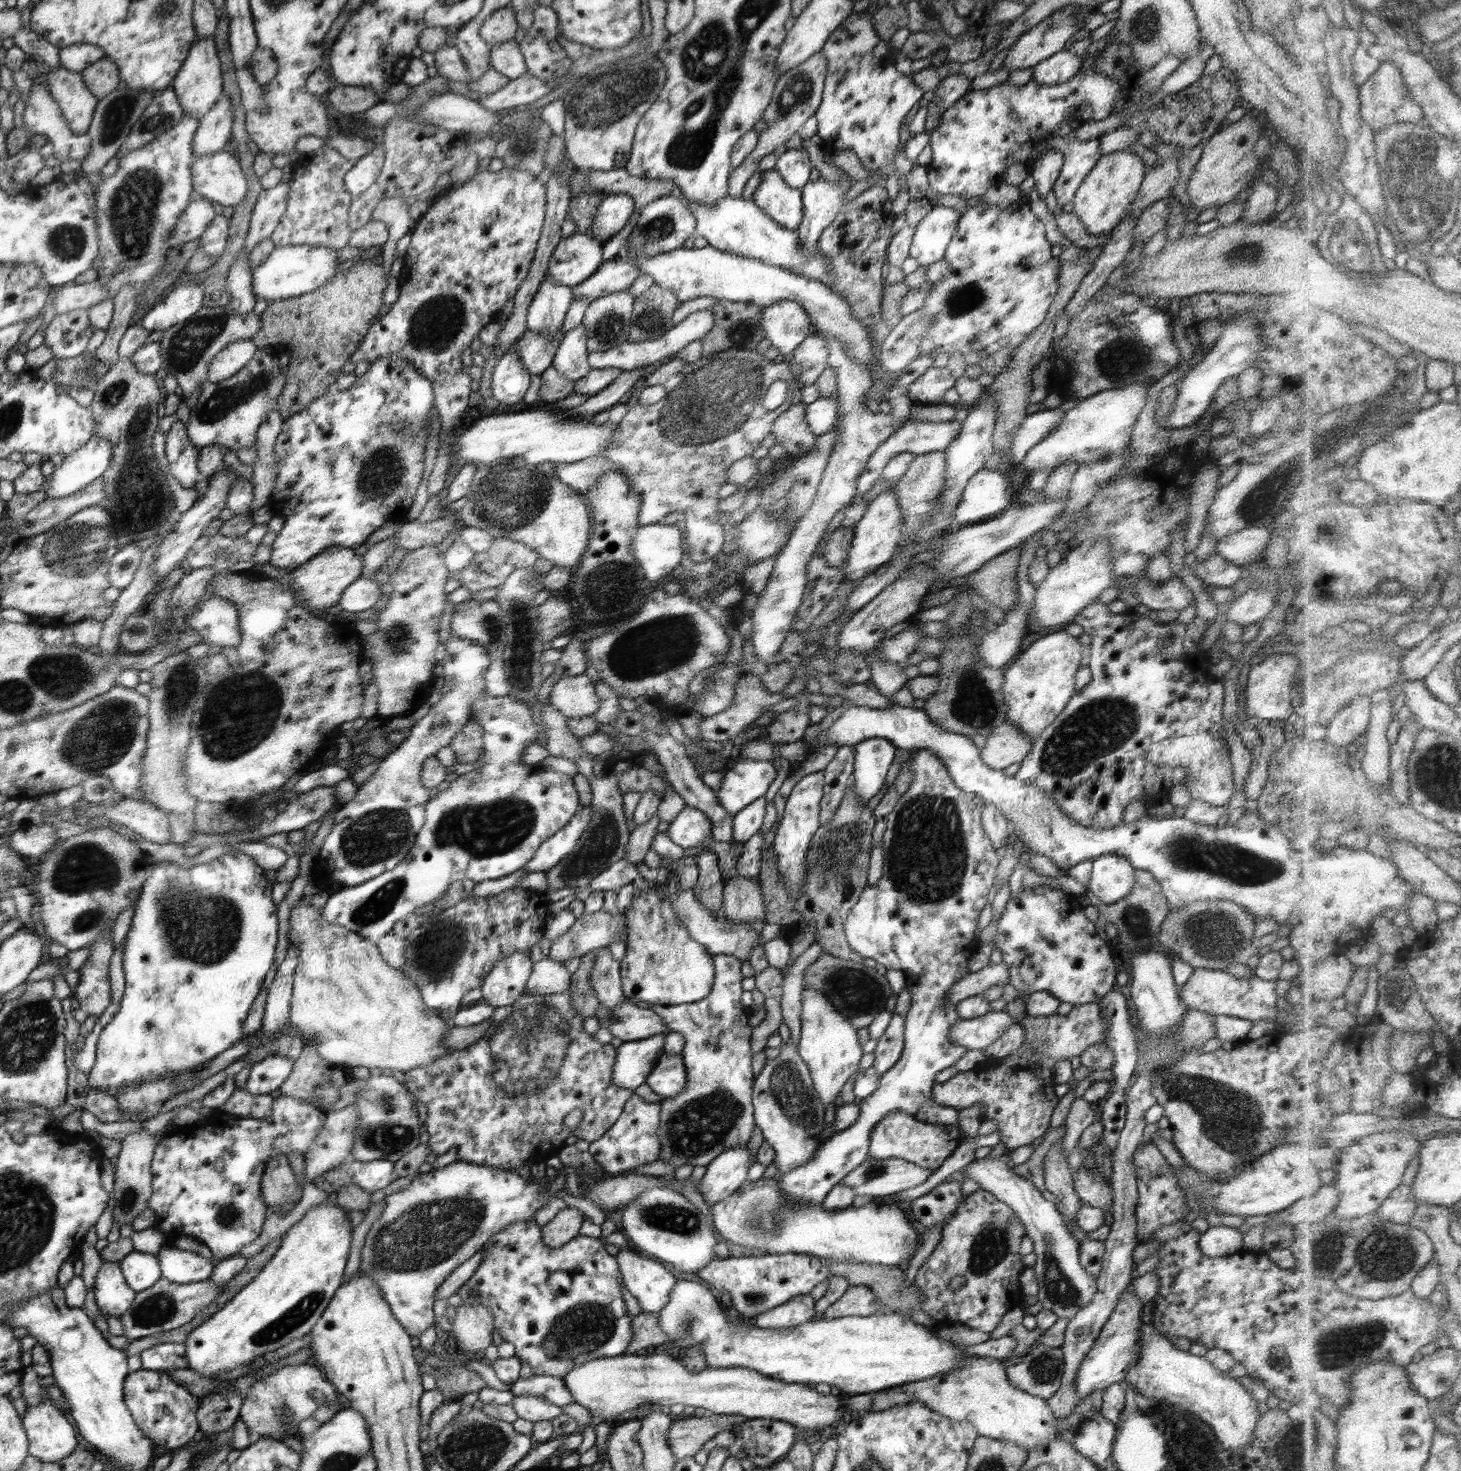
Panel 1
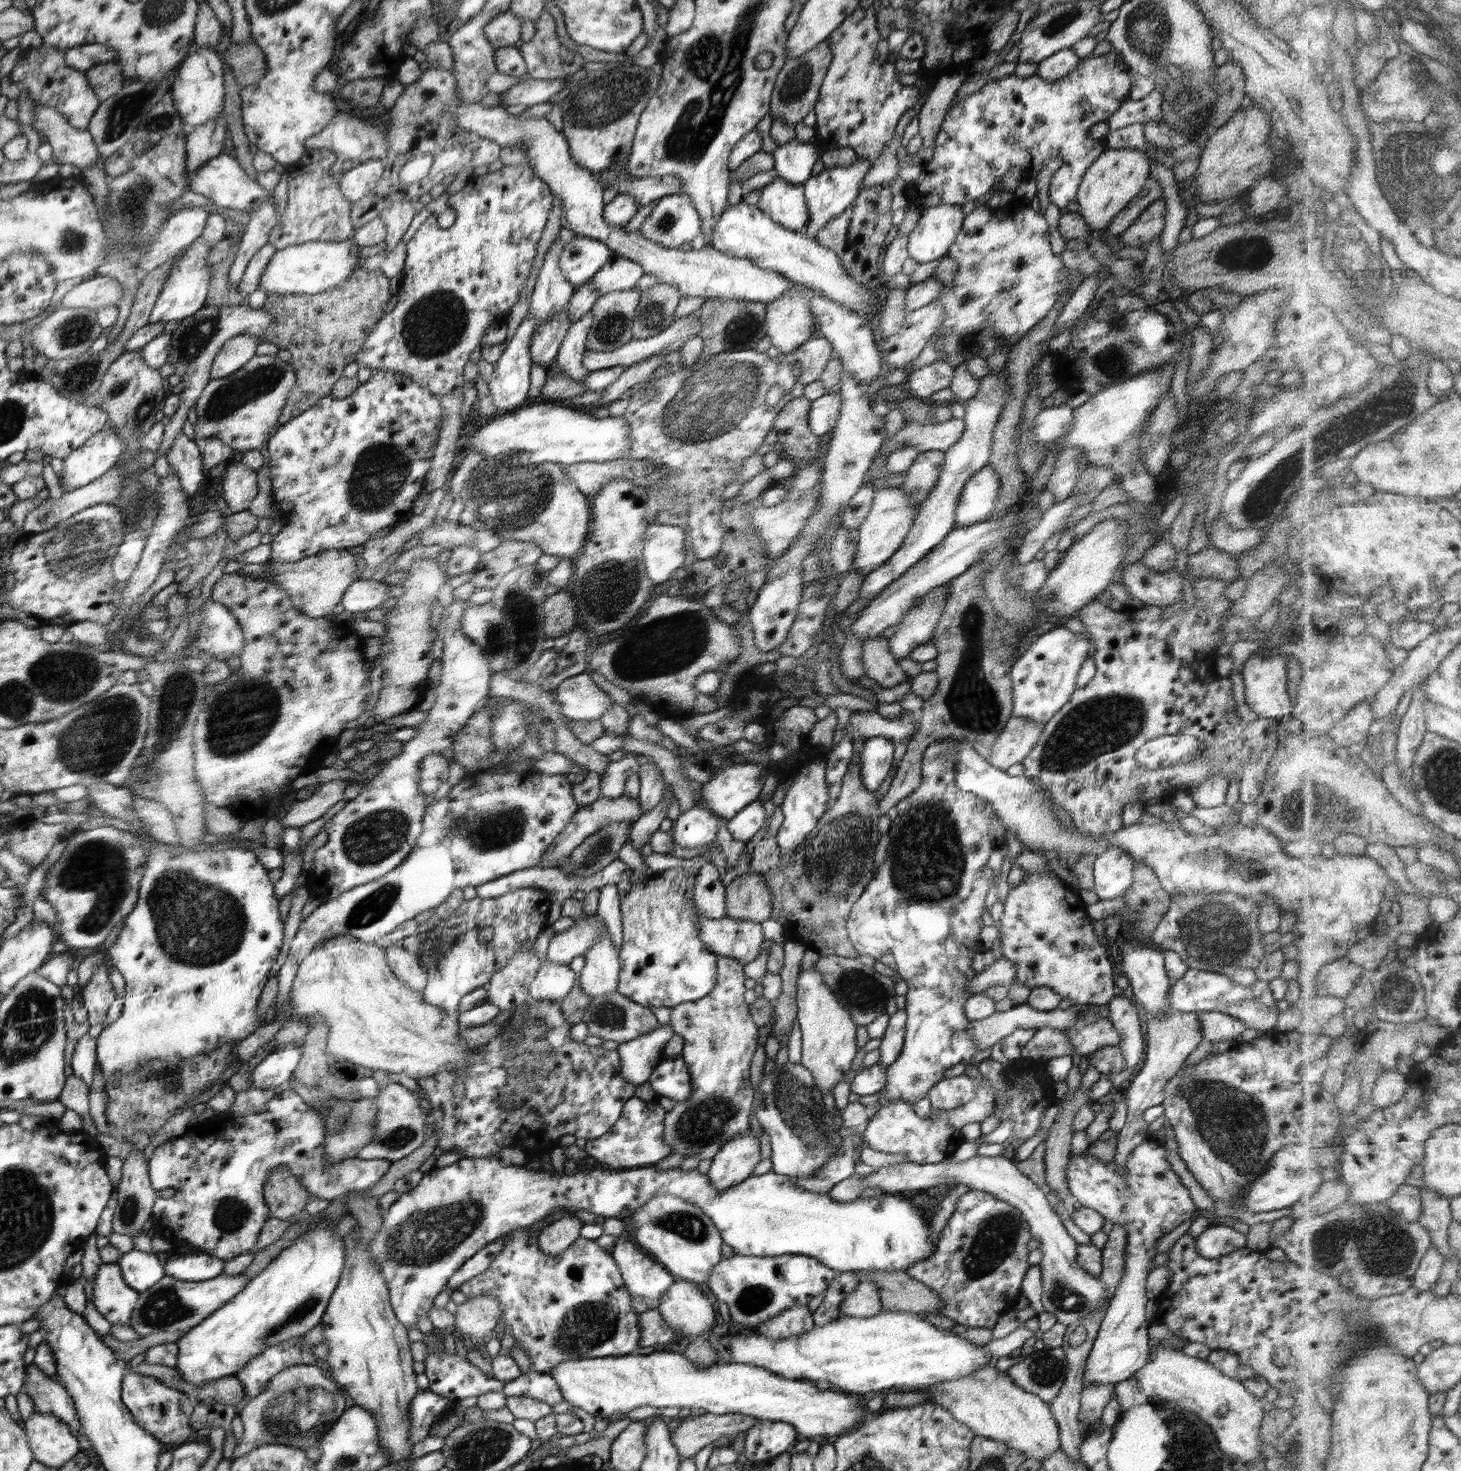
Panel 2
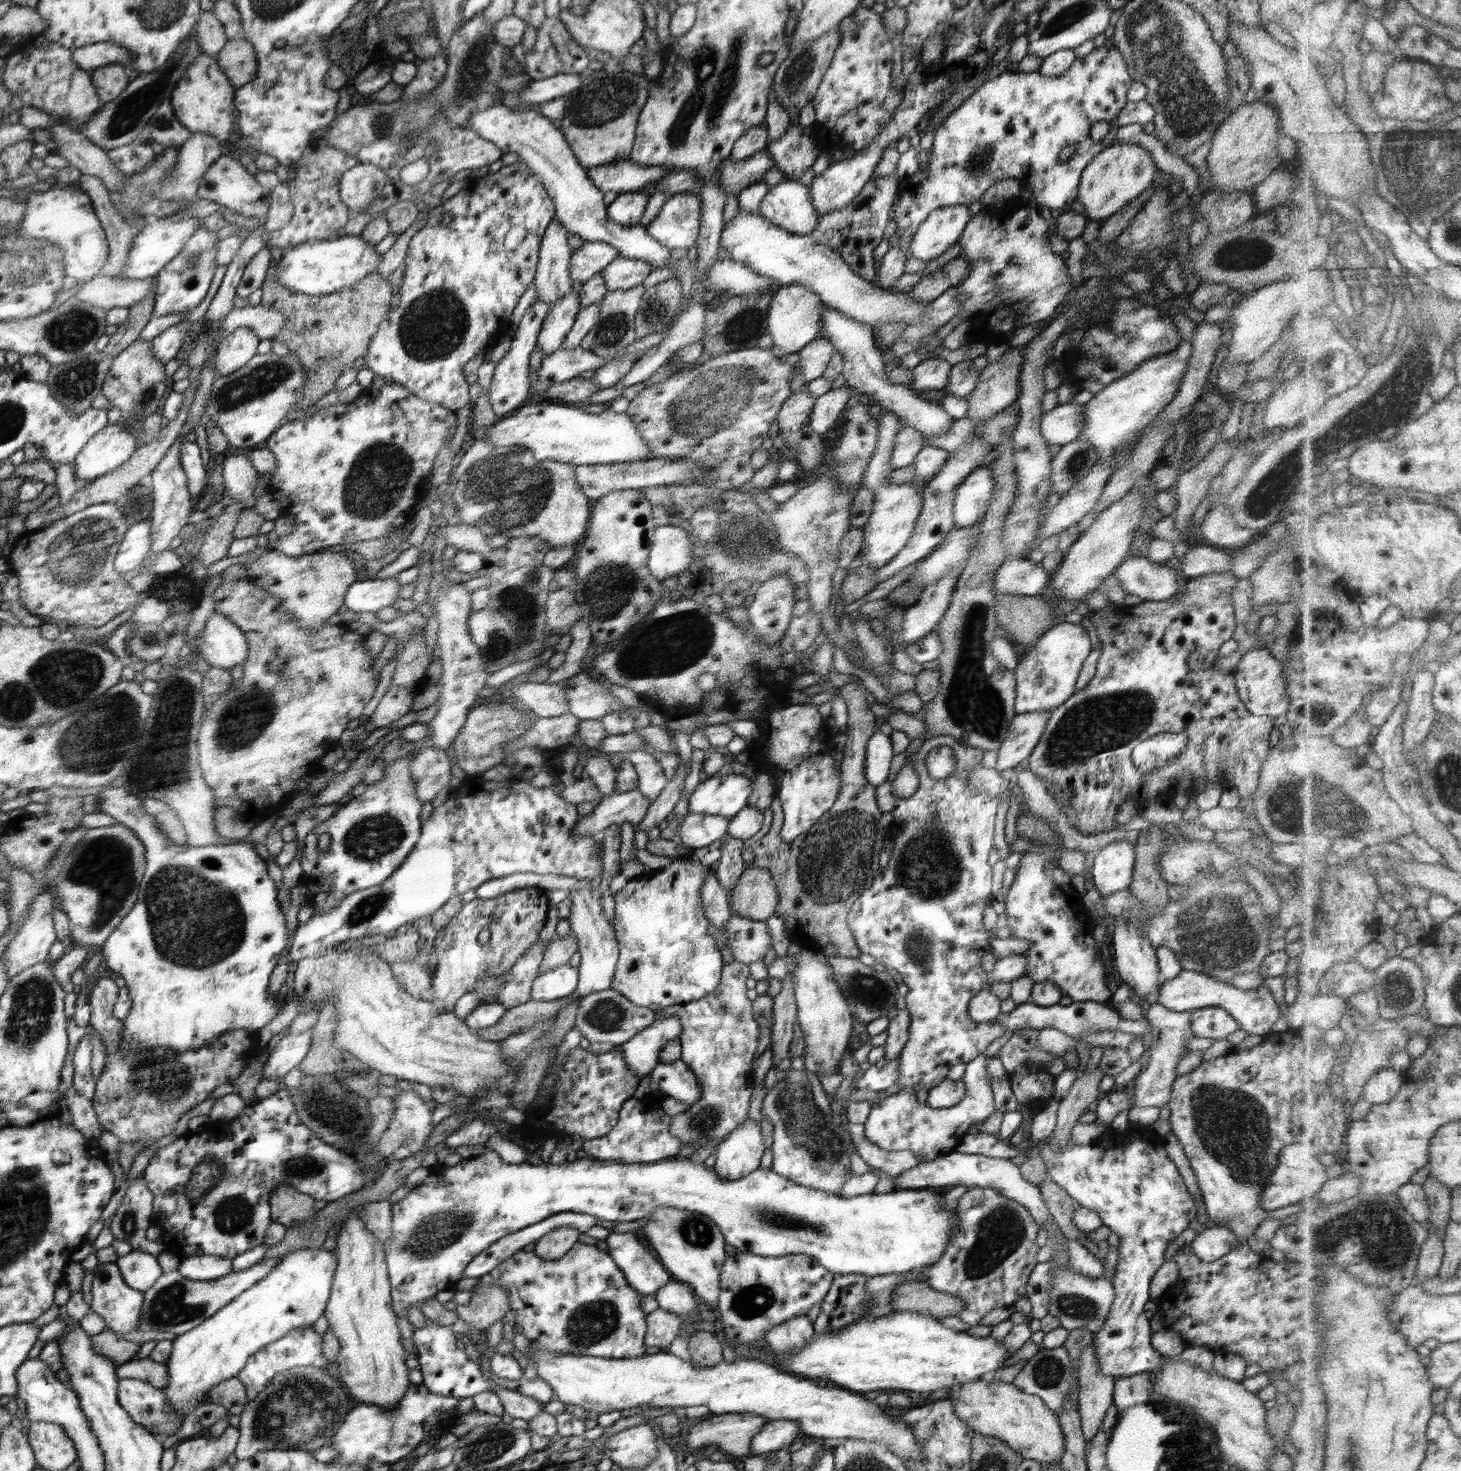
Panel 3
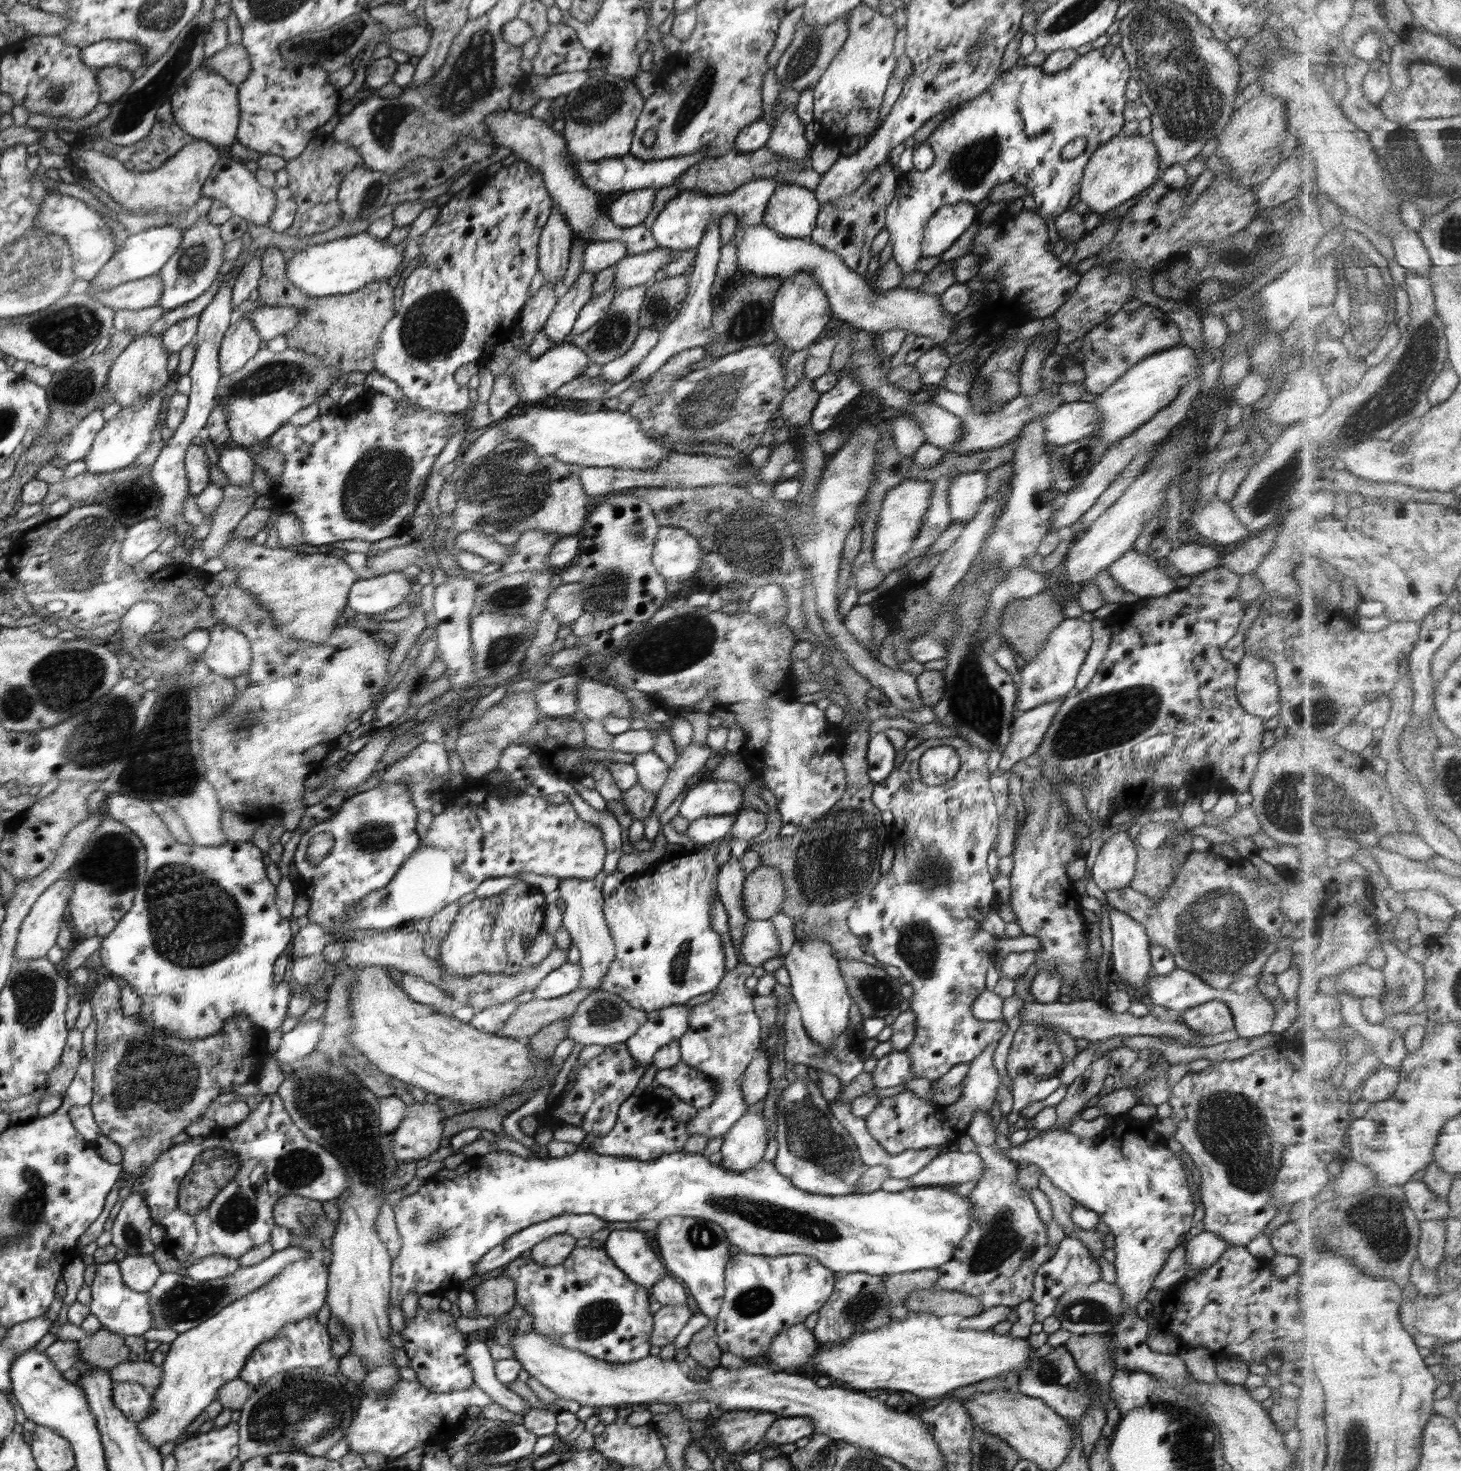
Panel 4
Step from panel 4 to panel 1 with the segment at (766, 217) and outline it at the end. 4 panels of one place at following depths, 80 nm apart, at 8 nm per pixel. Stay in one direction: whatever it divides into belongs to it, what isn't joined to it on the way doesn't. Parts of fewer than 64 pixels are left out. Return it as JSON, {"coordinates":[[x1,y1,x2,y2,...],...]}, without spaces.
{"coordinates":[[775,168,760,173,763,174,762,180,753,194,753,201,774,222,796,231,803,217,801,190,788,186]]}

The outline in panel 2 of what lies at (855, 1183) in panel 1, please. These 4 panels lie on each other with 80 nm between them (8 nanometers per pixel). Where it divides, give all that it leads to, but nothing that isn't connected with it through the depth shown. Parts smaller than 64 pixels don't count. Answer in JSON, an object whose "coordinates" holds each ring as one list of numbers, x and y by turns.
{"coordinates":[[980,1155,959,1162,953,1161,950,1157,939,1163,926,1164,906,1160,878,1168,878,1172,861,1176,861,1179,865,1188,880,1189,888,1194,906,1190,919,1190,923,1193,932,1186,940,1186,946,1182,951,1186,964,1184,972,1191,993,1194,996,1198,1016,1207,1021,1217,1028,1222,1033,1238,1039,1240,1039,1248,1043,1254,1038,1264,1041,1268,1041,1301,1045,1311,1053,1314,1057,1322,1070,1326,1082,1320,1095,1308,1099,1308,1107,1296,1105,1284,1099,1277,1088,1274,1076,1262,1079,1244,1066,1231,1060,1216,1046,1199,1045,1188,1040,1188,1030,1178,1024,1176,1015,1160,1008,1160,1004,1156]]}

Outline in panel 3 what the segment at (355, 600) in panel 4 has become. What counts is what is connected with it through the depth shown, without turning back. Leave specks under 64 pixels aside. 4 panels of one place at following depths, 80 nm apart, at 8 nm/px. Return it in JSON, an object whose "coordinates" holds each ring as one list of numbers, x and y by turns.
{"coordinates":[[396,577,385,579,363,578,347,590,344,606,354,612,377,612,392,607,399,600,399,591,403,588]]}

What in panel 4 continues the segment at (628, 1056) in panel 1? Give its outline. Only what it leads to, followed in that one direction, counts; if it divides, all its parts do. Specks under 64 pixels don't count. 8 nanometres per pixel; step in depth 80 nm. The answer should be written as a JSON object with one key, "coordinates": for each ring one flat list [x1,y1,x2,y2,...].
{"coordinates":[[670,1006,648,1013,648,1020,629,1038,630,1054,647,1068,653,1064,653,1056,659,1048,678,1041,688,1030,689,1007]]}

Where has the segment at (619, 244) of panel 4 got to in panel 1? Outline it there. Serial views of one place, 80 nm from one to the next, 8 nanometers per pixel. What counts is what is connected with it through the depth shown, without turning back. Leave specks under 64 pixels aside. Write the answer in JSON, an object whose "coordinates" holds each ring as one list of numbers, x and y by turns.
{"coordinates":[[586,232,562,237,549,260,546,277,569,287,584,282,605,261,603,245]]}

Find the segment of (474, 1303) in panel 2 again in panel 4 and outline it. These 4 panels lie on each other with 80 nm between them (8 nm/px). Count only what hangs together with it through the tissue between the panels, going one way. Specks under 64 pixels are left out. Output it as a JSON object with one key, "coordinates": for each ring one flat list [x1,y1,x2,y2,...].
{"coordinates":[[498,1275,482,1281,473,1289,479,1316,498,1318,516,1306,516,1281,508,1275]]}

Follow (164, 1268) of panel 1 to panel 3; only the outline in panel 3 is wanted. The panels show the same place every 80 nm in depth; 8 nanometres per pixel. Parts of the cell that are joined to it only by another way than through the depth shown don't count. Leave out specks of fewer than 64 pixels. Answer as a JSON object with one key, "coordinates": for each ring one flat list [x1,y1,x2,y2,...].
{"coordinates":[[203,1254,181,1259,176,1270,190,1280,215,1281,218,1278,226,1277,233,1271,232,1261,233,1259]]}

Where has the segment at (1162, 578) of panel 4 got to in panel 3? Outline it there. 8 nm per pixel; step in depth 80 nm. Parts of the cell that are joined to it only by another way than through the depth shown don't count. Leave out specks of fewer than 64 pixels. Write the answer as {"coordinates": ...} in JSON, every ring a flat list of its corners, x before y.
{"coordinates":[[1129,555,1118,566,1114,576,1127,594,1139,596,1142,601,1163,601,1176,596,1178,584,1182,580,1181,574,1173,563,1160,564,1150,560,1147,556]]}

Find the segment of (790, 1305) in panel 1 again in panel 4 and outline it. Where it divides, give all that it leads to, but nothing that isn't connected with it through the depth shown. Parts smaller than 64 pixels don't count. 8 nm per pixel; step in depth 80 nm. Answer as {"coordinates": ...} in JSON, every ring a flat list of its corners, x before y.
{"coordinates":[[799,1322,781,1330,770,1343,769,1353,764,1361,774,1372,798,1372,808,1365,810,1357,818,1351,819,1343,811,1331]]}

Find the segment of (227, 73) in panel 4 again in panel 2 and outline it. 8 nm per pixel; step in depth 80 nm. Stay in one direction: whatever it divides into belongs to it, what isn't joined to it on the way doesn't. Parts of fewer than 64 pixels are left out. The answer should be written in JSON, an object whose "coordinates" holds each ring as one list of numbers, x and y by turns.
{"coordinates":[[255,42,232,44,226,50,225,64,231,66,233,75,241,88,254,86,265,75,264,51]]}

